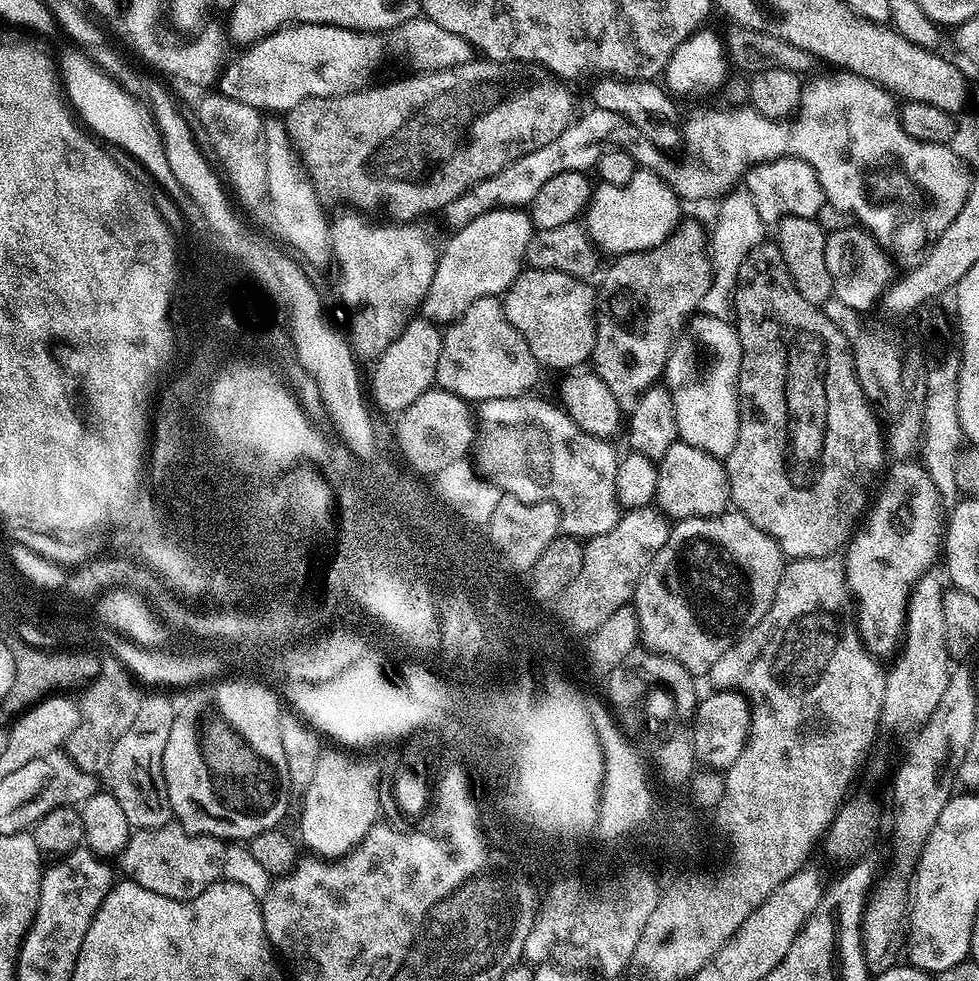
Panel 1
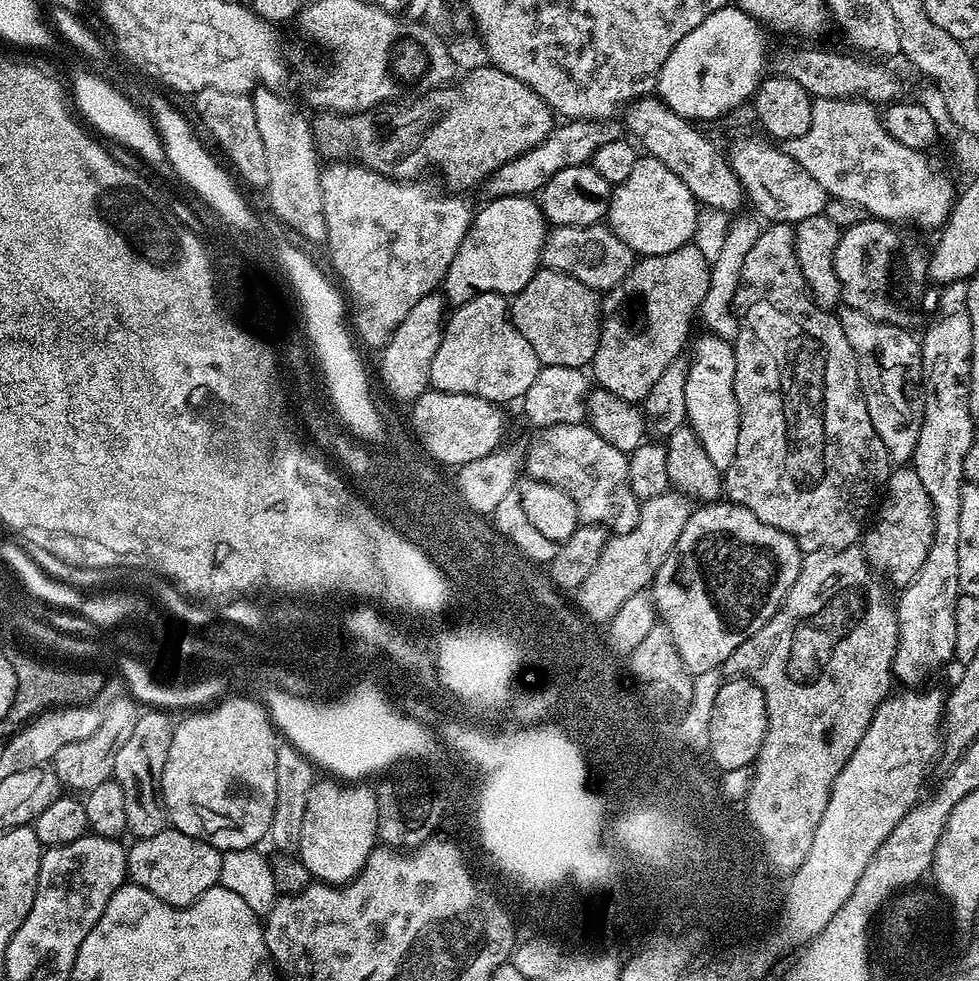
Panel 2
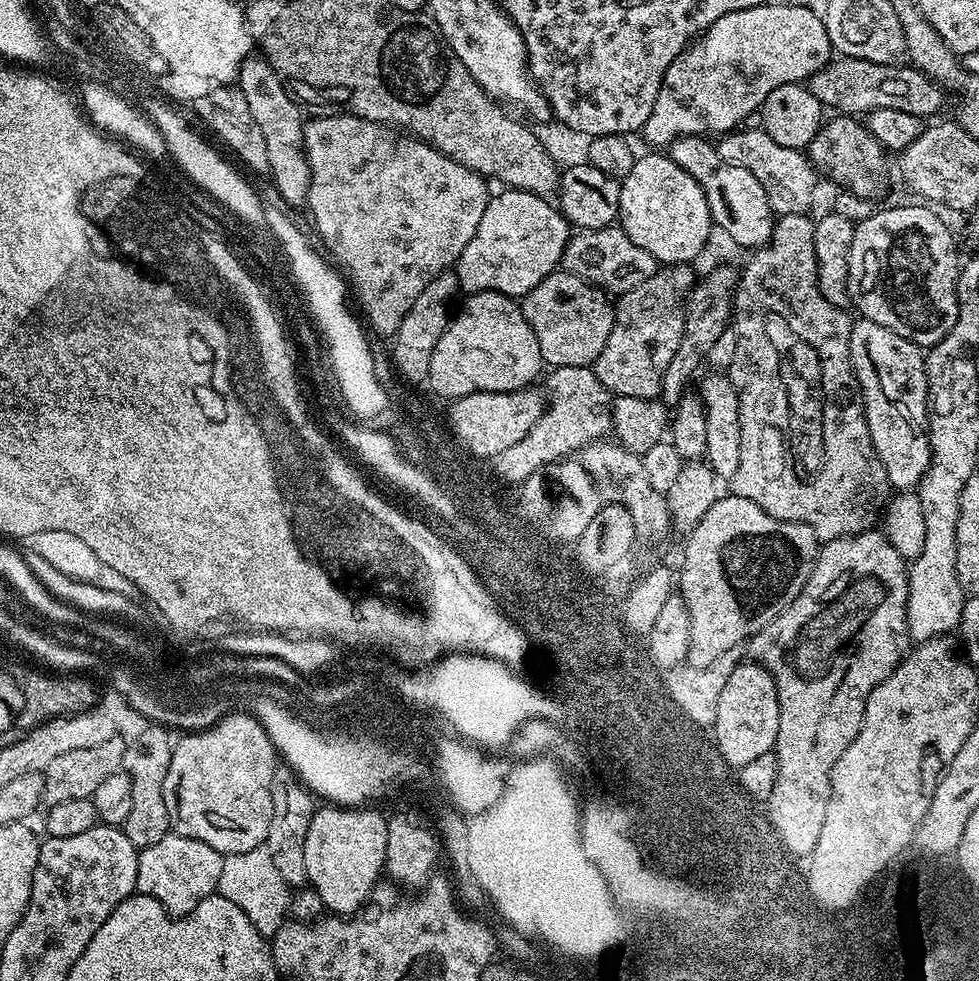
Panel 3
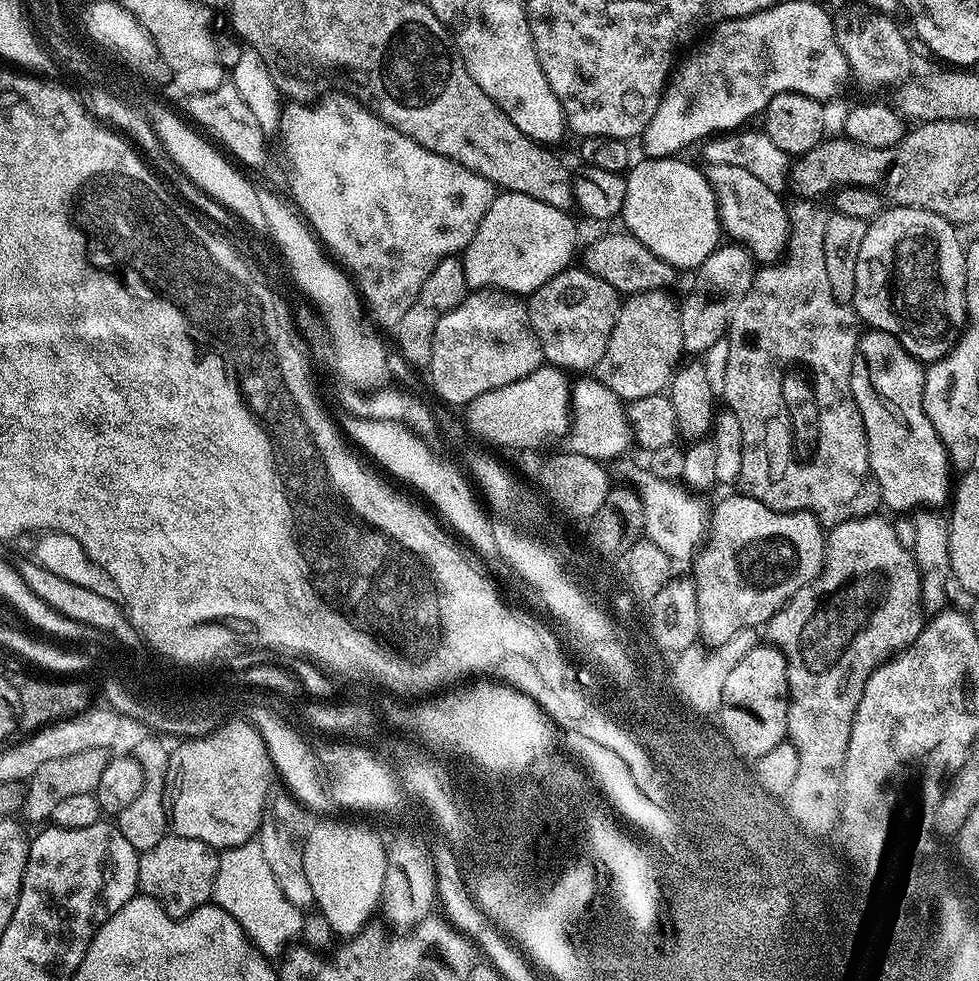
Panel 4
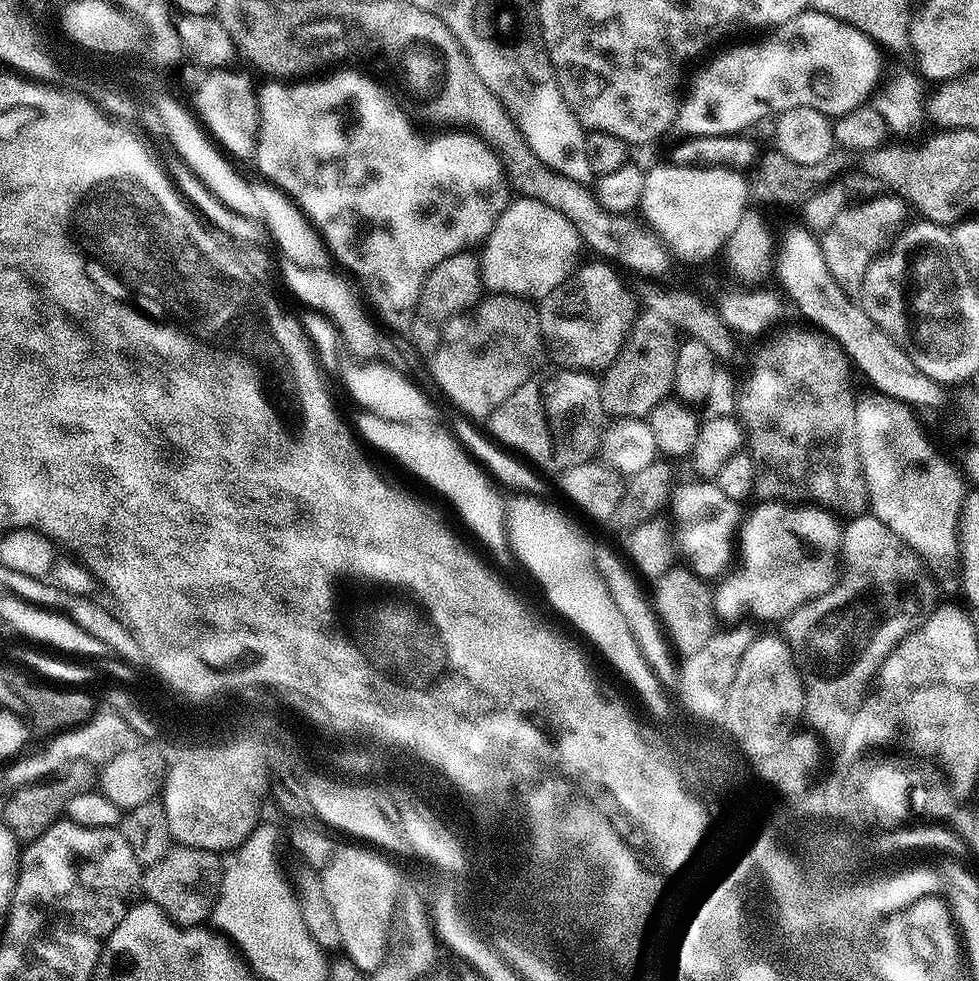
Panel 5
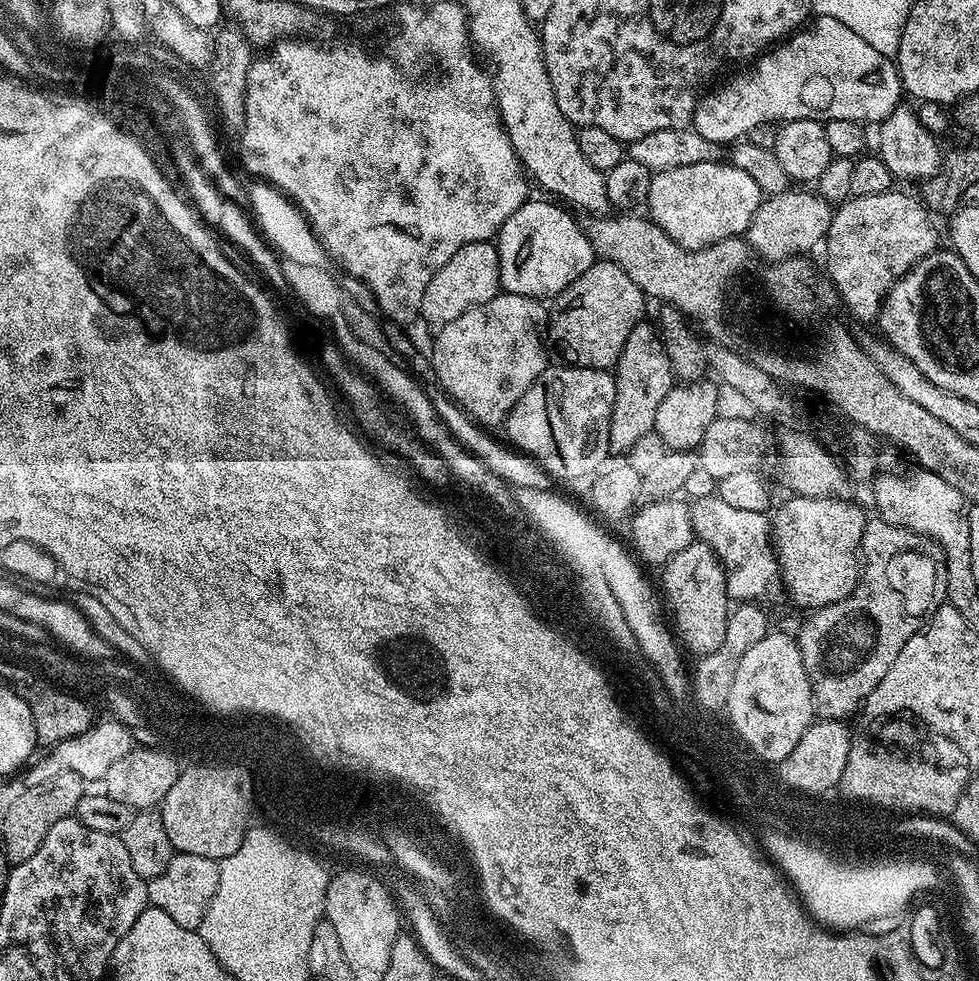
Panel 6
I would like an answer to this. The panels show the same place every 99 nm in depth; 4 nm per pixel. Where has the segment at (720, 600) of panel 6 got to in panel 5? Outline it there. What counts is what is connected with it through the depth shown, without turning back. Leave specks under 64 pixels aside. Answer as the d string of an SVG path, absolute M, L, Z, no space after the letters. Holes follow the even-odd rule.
M674 566L662 578L654 581L656 588L656 600L654 599L654 611L670 641L671 647L681 657L695 654L710 642L714 635L714 629L718 624L716 609L712 606L711 587L707 588L705 581L697 576L687 566ZM713 627L713 628L712 628Z

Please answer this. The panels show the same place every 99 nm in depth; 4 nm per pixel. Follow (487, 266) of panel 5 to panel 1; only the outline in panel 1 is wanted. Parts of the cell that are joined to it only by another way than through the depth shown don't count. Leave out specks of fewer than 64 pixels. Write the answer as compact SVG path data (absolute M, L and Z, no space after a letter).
M495 208L482 214L482 218L474 218L470 226L455 229L451 233L448 245L444 249L442 247L439 249L434 278L430 282L430 288L426 290L422 305L423 319L431 320L437 326L447 326L453 324L471 304L478 302L478 298L503 297L525 267L524 255L533 231L531 215L518 208Z

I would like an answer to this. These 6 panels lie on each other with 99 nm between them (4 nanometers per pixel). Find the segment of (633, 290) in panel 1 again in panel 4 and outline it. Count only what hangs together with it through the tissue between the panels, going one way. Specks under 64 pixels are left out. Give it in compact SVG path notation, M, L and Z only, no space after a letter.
M667 291L637 292L621 303L610 342L606 342L606 354L596 364L594 376L623 402L661 395L681 363L680 313L668 295Z

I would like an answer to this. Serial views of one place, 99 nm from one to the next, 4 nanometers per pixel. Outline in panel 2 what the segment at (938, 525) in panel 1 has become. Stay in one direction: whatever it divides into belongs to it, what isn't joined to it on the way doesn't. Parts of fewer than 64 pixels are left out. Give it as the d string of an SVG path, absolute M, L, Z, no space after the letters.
M911 466L897 467L888 477L882 503L870 527L863 533L864 557L873 569L880 571L881 568L897 586L911 584L914 574L922 570L926 554L930 554L930 542L933 538L934 510L930 494L926 494L926 489L922 487L922 478L918 478L916 469Z

